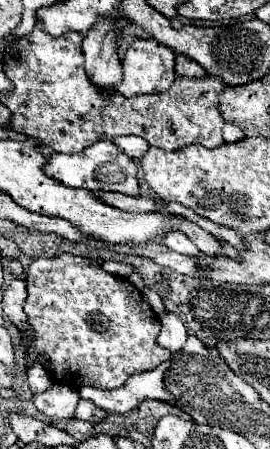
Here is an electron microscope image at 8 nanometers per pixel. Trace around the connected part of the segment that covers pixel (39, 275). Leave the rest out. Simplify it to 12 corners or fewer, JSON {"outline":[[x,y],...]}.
{"outline":[[75,254],[27,270],[25,366],[113,390],[169,358],[141,292]]}

